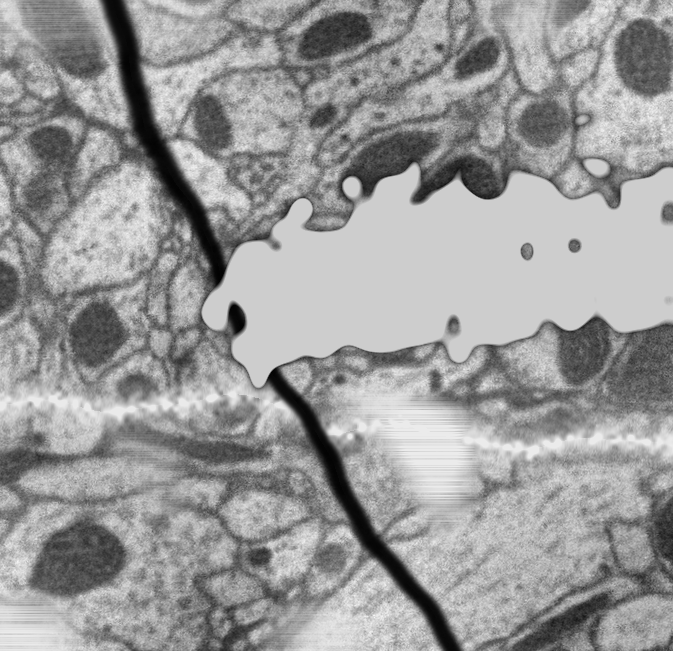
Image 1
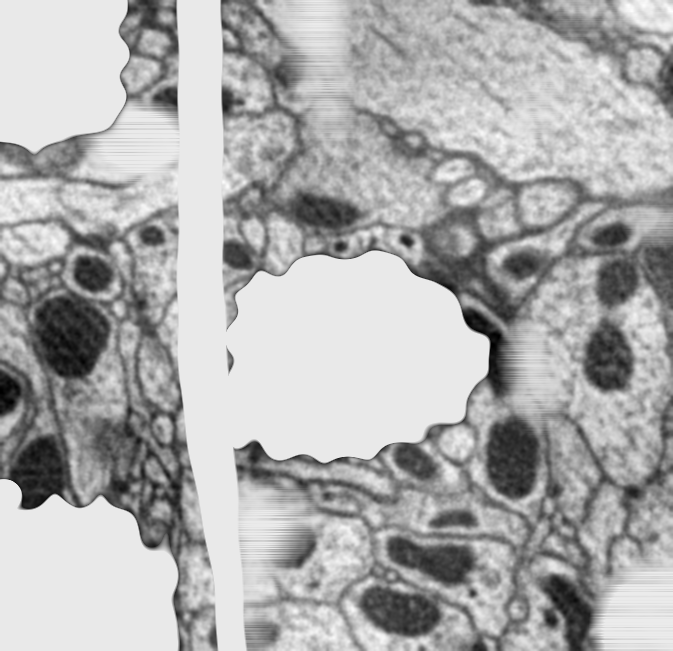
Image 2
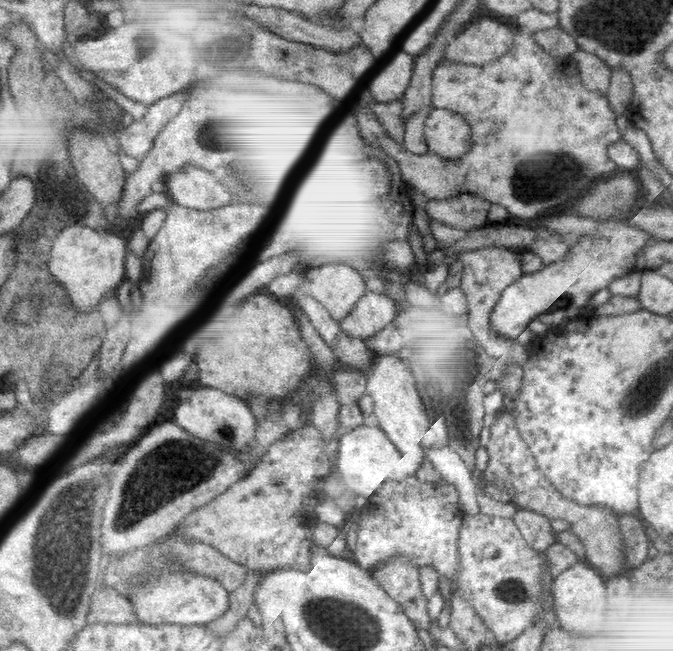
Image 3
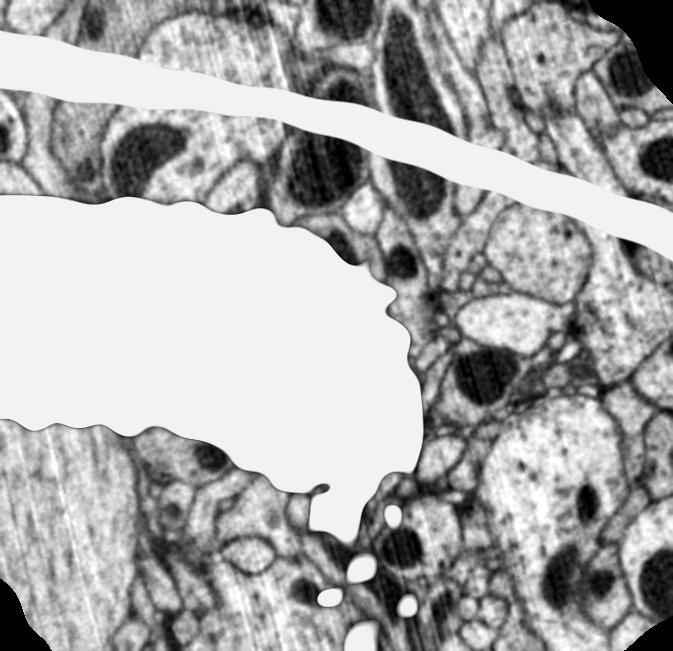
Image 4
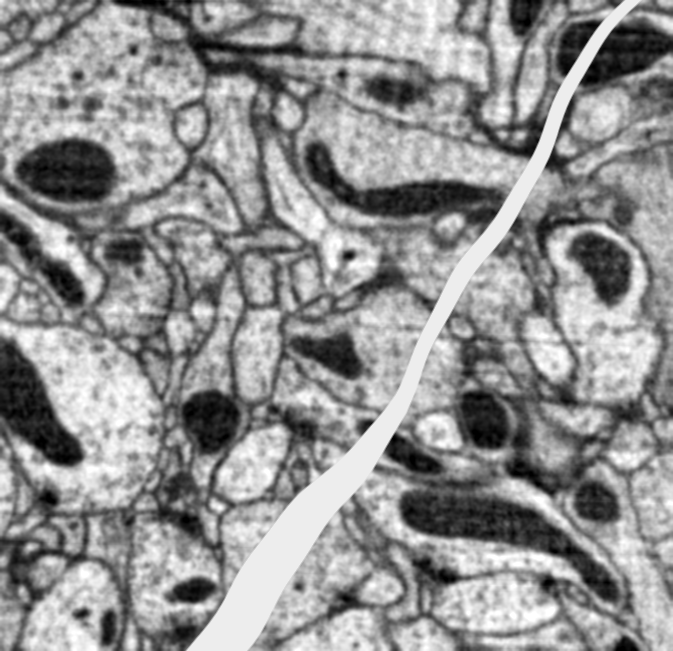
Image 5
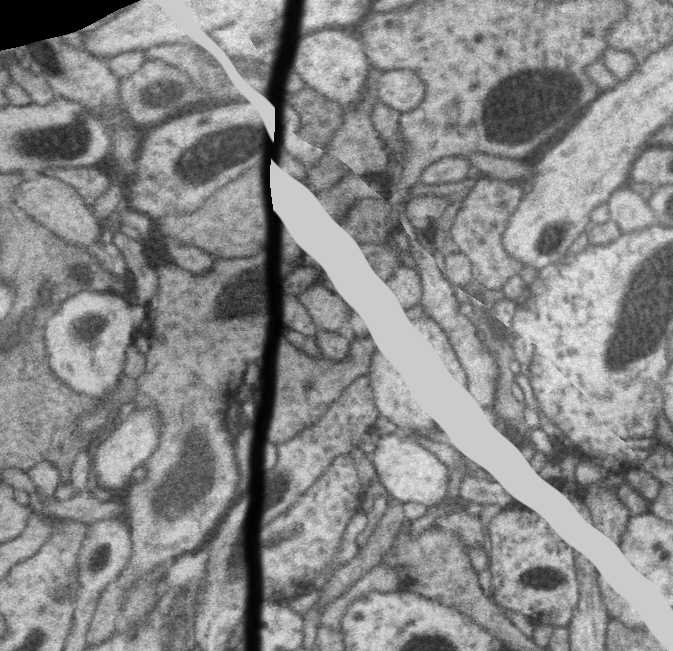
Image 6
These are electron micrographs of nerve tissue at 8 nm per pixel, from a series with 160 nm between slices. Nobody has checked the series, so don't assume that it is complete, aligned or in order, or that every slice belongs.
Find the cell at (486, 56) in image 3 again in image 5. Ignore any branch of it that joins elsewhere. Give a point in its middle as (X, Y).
(167, 26)

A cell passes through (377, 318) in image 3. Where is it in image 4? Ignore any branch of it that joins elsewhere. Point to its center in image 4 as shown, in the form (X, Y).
(260, 511)

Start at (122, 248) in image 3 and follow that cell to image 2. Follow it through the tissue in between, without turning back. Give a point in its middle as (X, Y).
(591, 340)

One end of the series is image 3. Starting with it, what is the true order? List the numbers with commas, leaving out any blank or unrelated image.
3, 6, 5, 4, 1, 2

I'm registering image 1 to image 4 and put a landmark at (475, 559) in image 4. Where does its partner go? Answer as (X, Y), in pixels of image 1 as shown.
(90, 347)

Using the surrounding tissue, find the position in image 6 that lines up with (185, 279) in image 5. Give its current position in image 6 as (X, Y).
(449, 233)

